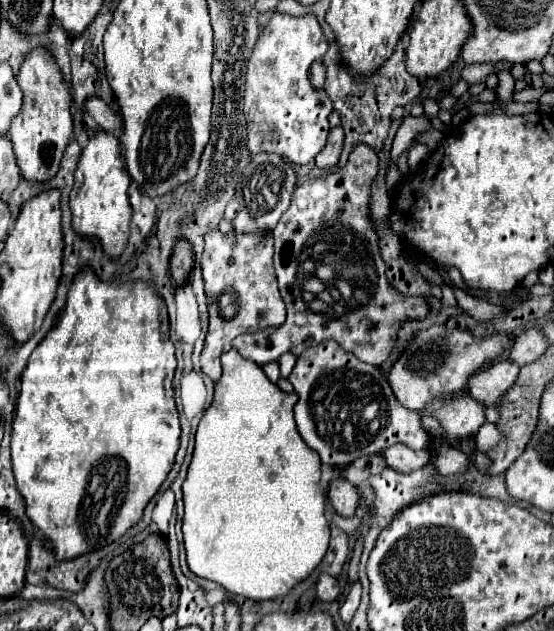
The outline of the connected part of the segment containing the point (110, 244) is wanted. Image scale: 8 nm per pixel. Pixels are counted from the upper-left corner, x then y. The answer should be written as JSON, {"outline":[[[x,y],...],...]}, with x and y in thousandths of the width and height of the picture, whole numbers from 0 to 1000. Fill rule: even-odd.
{"outline":[[[175,209],[168,219],[161,219],[157,231],[146,241],[125,323],[132,336],[135,368],[150,374],[175,374],[200,409],[211,409],[222,399],[233,377],[233,349],[240,336],[229,311],[233,292],[236,282],[218,250],[211,219],[193,209]]]}

